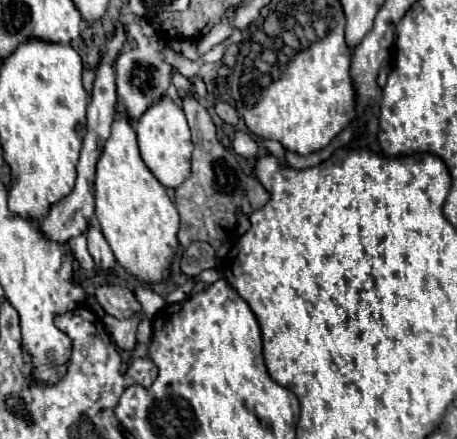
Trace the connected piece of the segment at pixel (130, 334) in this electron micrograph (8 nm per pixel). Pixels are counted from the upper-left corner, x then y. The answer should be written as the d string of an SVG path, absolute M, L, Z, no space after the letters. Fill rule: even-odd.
M140 314L132 316L130 320L118 320L114 316L104 318L106 332L110 334L110 338L116 342L116 346L120 350L134 350L134 346L136 346L136 326L138 326L140 318L142 318Z

